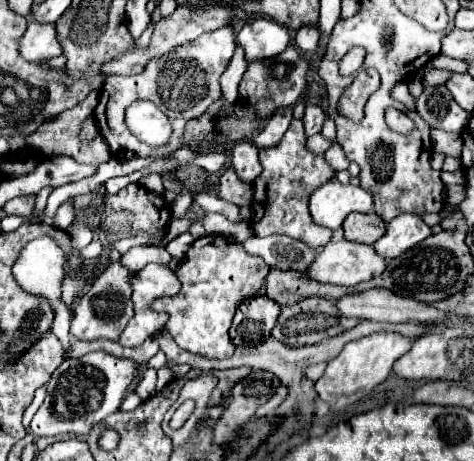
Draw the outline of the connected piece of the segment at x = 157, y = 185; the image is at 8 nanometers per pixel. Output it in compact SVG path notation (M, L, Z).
M151 173L151 175L141 177L139 183L141 183L143 187L155 191L155 193L163 193L163 191L165 191L165 189L163 189L163 181L161 181L161 175L157 175L157 173Z

